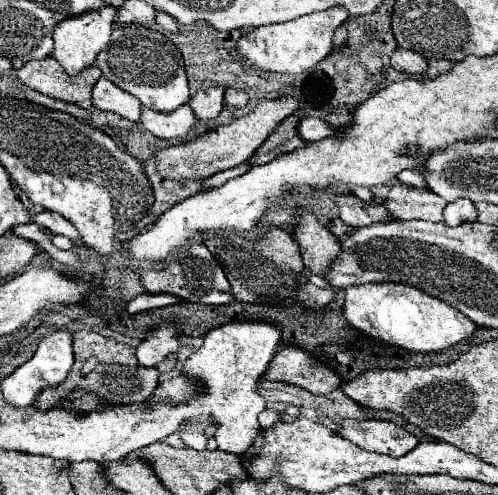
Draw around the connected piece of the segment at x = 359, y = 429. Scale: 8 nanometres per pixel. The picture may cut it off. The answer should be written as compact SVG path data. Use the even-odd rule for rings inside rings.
M343 420L335 432L341 438L357 444L359 448L365 448L367 452L387 454L391 458L401 458L419 444L419 440L411 432L407 432L405 428L401 428L389 420Z

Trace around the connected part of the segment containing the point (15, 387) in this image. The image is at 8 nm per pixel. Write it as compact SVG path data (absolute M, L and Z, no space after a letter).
M57 330L49 336L45 336L39 344L37 350L33 354L31 360L27 360L23 366L19 366L13 374L9 374L7 378L3 378L1 382L1 390L5 394L5 400L13 406L25 408L25 406L33 406L37 396L41 394L41 390L49 388L49 386L57 386L69 372L69 368L73 366L73 336L69 330Z

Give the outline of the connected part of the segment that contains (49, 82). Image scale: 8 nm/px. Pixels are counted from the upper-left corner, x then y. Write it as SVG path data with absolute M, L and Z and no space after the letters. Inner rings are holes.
M49 56L45 60L33 60L29 64L23 64L17 70L17 78L29 88L43 92L51 98L73 102L81 108L91 108L91 88L101 78L101 70L93 64L77 76L69 76L63 72L61 64L53 56Z

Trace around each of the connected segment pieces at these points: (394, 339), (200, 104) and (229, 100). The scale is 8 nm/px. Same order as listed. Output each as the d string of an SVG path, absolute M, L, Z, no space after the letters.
M363 284L347 288L343 316L363 334L409 352L441 352L459 344L477 328L463 312L409 284Z
M197 90L197 94L191 96L189 106L193 108L195 116L201 120L213 120L221 112L221 108L209 108L209 92L203 92L203 90Z
M229 86L229 88L225 90L225 104L227 104L227 106L241 108L241 106L245 106L247 102L249 102L249 96L247 96L243 90L237 90L237 88L233 88L233 86Z

